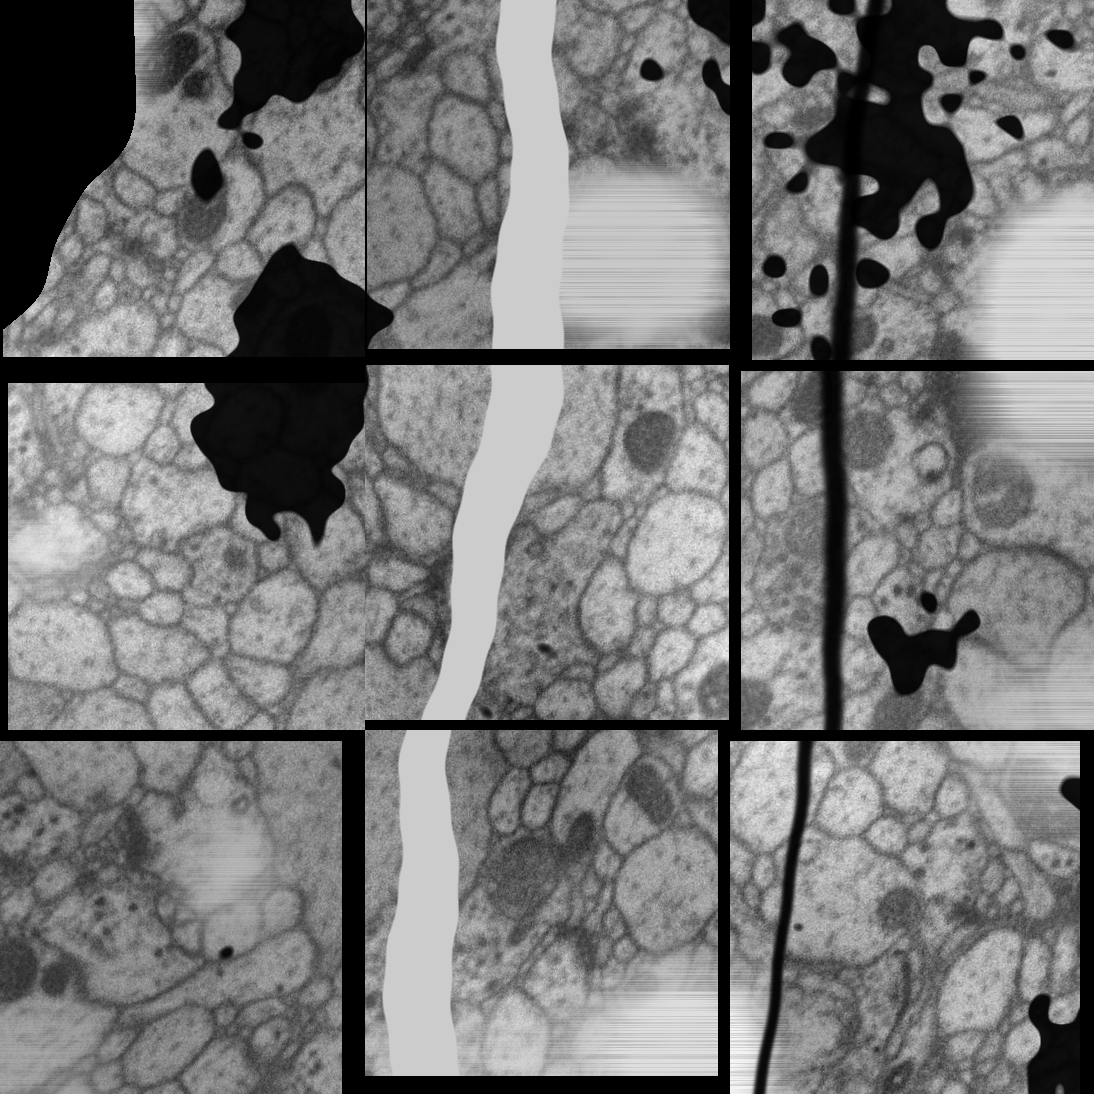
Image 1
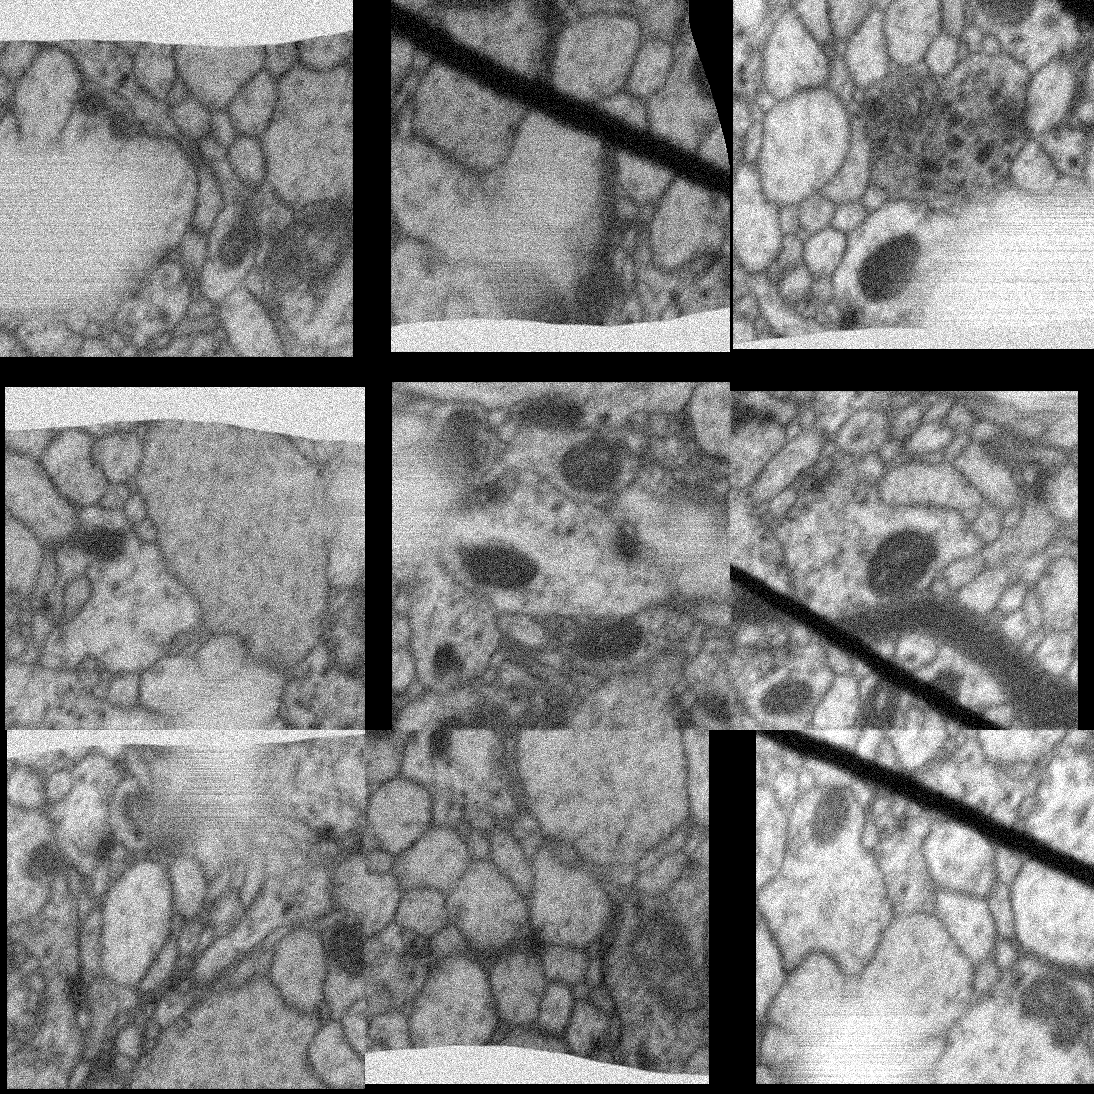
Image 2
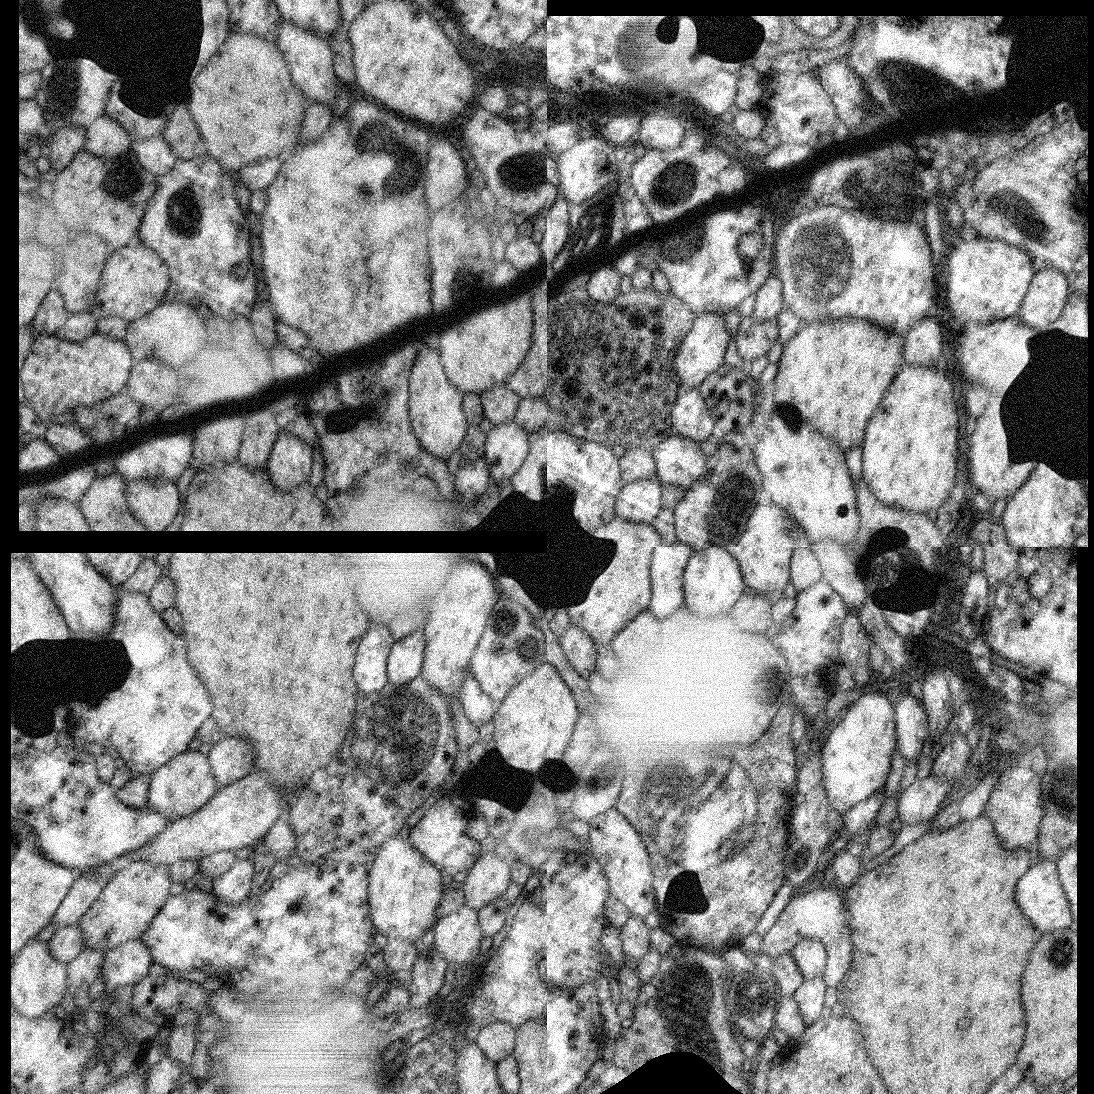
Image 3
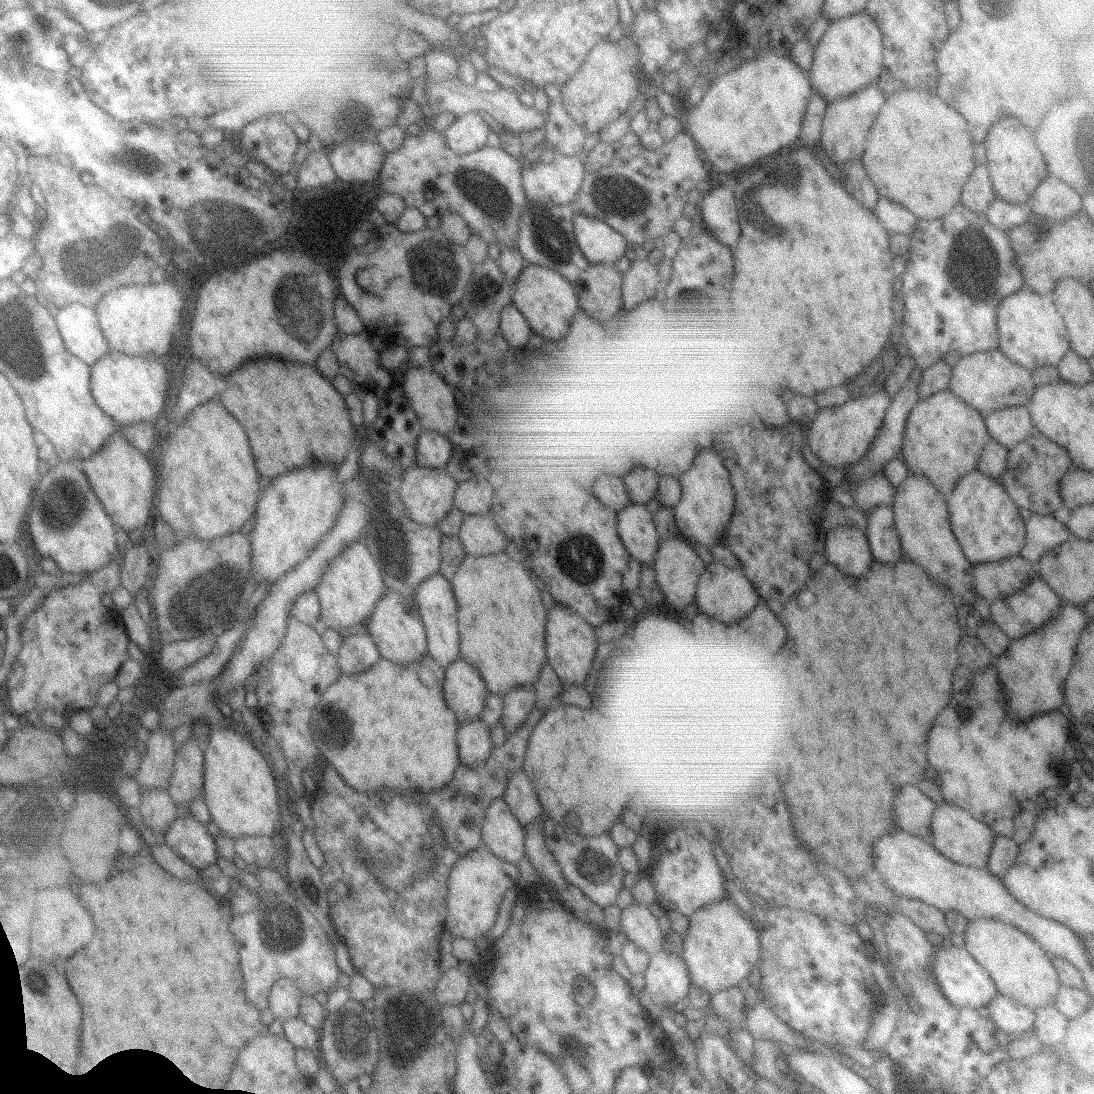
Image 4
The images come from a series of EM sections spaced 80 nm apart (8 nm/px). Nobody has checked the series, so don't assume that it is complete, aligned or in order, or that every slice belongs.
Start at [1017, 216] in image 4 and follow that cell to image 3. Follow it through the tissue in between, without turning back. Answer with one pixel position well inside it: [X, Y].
[157, 158]

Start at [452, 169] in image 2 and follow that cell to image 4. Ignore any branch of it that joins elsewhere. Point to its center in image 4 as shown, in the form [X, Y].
[293, 512]

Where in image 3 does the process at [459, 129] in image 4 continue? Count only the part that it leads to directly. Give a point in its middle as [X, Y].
[654, 132]

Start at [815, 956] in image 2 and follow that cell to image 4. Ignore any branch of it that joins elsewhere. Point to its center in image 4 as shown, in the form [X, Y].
[1016, 168]

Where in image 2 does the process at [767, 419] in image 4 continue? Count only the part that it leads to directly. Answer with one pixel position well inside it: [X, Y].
[657, 881]

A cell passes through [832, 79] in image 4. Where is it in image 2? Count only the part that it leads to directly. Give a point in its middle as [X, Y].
[959, 856]

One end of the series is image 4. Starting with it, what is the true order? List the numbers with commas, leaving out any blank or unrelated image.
4, 1, 3, 2

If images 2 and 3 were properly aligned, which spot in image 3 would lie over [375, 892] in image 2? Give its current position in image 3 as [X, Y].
[106, 354]

